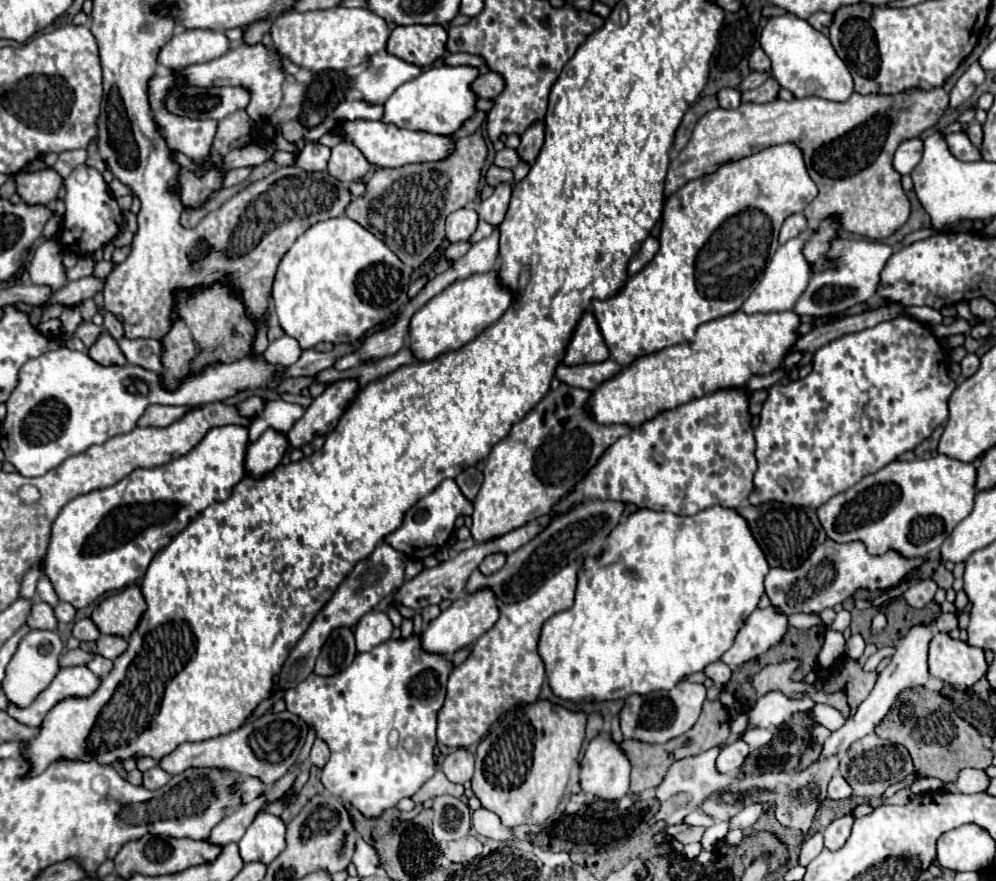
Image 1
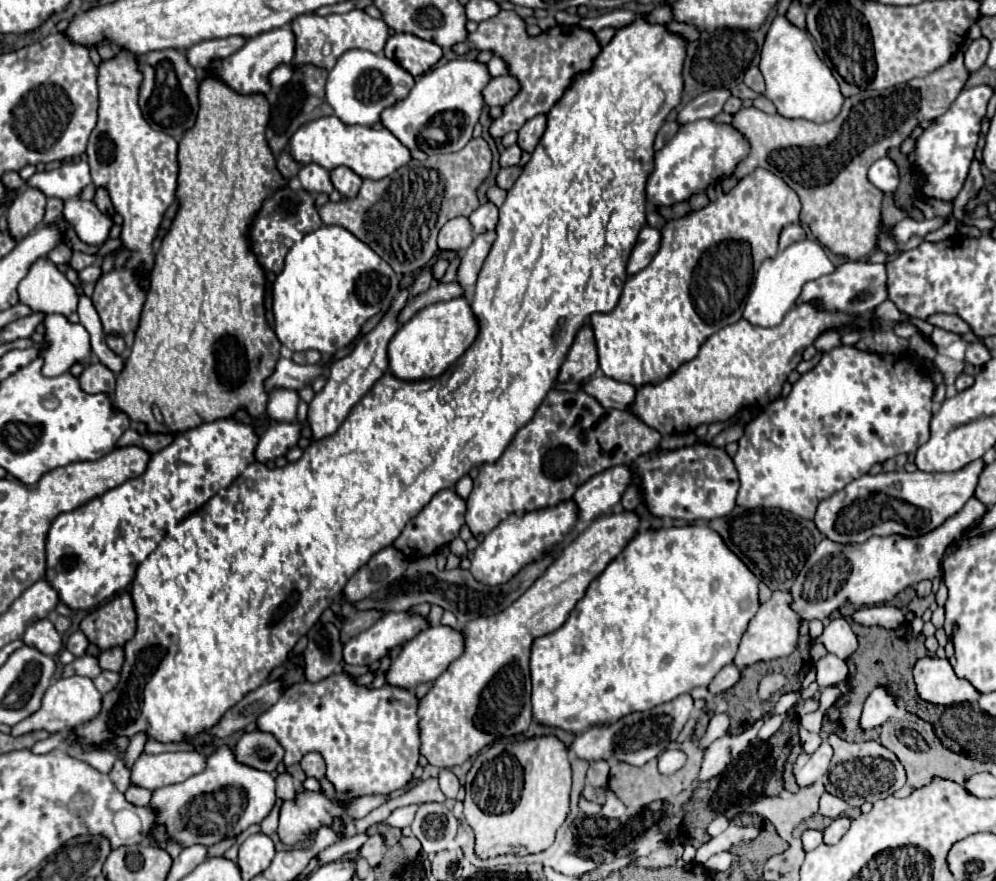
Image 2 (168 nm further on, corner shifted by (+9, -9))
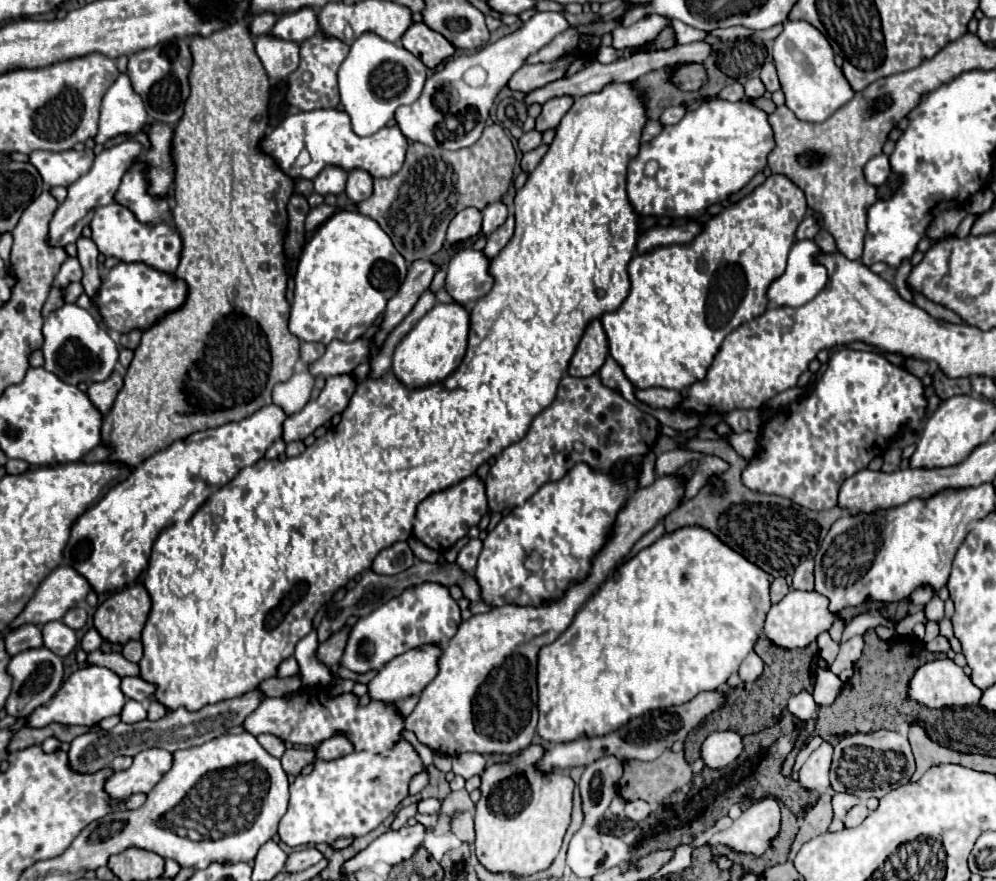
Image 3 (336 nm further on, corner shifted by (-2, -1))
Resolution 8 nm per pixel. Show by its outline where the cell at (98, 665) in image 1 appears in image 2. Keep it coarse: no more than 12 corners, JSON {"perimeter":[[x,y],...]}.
{"perimeter":[[103,672],[95,678],[101,694],[115,690],[119,684],[117,672]]}

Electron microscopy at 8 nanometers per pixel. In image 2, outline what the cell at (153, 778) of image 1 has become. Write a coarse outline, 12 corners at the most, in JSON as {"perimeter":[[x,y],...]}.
{"perimeter":[[127,788],[127,802],[147,806],[151,792],[147,788]]}

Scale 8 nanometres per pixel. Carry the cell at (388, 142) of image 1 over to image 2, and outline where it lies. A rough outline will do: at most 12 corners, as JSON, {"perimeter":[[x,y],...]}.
{"perimeter":[[337,116],[301,126],[301,166],[347,166],[381,180],[411,160],[387,128],[347,128]]}

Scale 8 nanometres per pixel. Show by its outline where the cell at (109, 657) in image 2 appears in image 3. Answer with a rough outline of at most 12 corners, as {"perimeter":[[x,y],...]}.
{"perimeter":[[138,640],[124,644],[122,656],[140,662],[142,644]]}

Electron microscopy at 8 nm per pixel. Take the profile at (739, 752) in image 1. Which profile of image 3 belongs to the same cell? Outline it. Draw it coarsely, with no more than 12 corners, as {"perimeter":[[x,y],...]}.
{"perimeter":[[726,730],[710,734],[702,758],[724,768],[742,754],[742,736]]}

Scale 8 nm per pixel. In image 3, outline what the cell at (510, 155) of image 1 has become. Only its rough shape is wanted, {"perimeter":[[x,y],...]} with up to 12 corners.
{"perimeter":[[536,130],[522,134],[520,152],[530,152],[542,144],[542,134]]}

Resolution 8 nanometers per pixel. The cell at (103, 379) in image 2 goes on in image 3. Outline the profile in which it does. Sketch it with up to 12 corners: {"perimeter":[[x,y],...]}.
{"perimeter":[[122,376],[90,384],[88,396],[102,414],[112,408]]}

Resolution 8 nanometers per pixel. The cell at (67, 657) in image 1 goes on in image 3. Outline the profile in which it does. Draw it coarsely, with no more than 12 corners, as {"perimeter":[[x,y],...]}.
{"perimeter":[[94,650],[87,655],[92,666],[138,676],[138,664],[128,662],[118,652]]}

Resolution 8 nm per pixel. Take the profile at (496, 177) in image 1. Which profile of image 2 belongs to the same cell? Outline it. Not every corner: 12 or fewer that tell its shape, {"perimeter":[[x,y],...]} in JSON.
{"perimeter":[[521,166],[501,168],[497,186],[509,190],[521,174]]}

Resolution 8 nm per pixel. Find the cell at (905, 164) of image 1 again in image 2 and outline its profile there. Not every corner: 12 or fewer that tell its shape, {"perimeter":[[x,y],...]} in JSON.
{"perimeter":[[881,158],[869,168],[869,182],[885,194],[899,186],[893,160]]}

